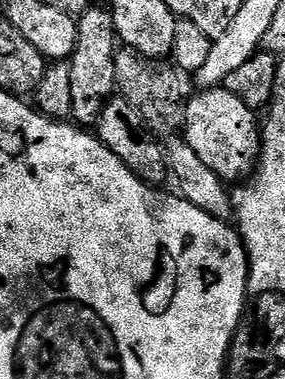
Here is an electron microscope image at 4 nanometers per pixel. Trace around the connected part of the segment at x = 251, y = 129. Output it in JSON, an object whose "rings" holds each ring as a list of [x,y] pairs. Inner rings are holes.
{"rings":[[[222,87],[196,91],[187,98],[184,107],[182,137],[190,147],[194,147],[194,155],[198,155],[198,159],[202,159],[202,163],[206,163],[206,167],[210,167],[210,171],[217,173],[221,181],[225,183],[240,181],[248,172],[251,174],[257,168],[260,160],[262,125],[259,120],[256,122],[256,117],[257,114],[253,109],[246,107],[246,103],[242,103],[242,99],[238,99],[238,95],[230,95],[230,91],[226,91]]]}

